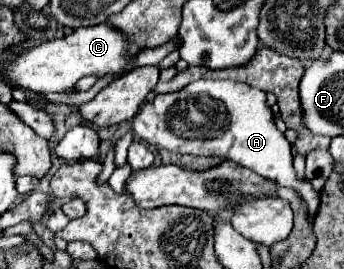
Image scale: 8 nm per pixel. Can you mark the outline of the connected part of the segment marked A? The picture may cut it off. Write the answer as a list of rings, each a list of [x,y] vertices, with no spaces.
[[[197,80],[189,86],[185,86],[181,92],[173,94],[157,94],[155,100],[145,102],[153,104],[155,108],[141,108],[131,124],[131,132],[137,134],[143,142],[155,148],[167,148],[171,152],[179,154],[195,154],[195,156],[219,156],[225,160],[231,160],[239,166],[245,166],[253,172],[257,172],[263,178],[269,178],[277,182],[279,186],[291,188],[299,194],[299,198],[307,206],[307,218],[315,218],[319,210],[319,192],[305,180],[299,178],[293,170],[293,158],[291,158],[291,144],[285,140],[283,132],[277,130],[271,110],[265,102],[265,94],[259,88],[233,82],[233,80]]]

